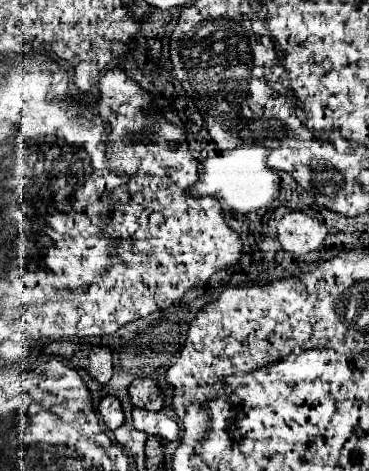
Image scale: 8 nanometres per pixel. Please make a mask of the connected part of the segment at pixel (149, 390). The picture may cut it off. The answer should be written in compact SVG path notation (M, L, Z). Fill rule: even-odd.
M139 379L129 385L129 397L131 397L131 403L139 409L147 409L147 411L163 409L163 391L145 379Z

